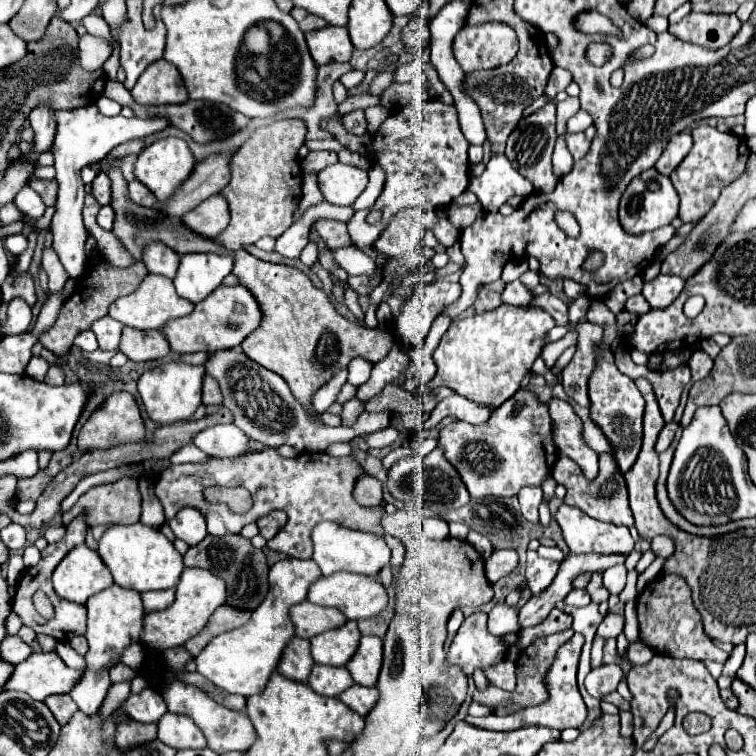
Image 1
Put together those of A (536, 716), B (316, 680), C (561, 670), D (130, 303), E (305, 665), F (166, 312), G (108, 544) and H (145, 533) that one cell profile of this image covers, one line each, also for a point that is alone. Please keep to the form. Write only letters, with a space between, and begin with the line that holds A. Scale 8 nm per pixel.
A C
B
D F
E
G H

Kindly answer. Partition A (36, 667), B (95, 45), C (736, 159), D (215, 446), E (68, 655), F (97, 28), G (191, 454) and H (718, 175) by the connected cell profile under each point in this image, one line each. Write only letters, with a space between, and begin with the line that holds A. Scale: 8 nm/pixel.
A
B
C H
D
E
F
G

